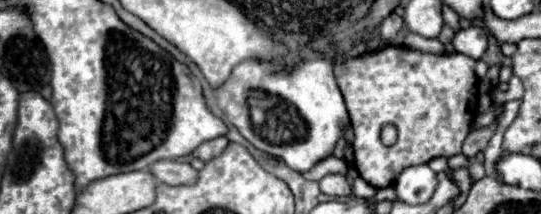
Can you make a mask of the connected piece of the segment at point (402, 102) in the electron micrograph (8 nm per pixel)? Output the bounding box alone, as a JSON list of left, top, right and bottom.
[333,44,479,186]

